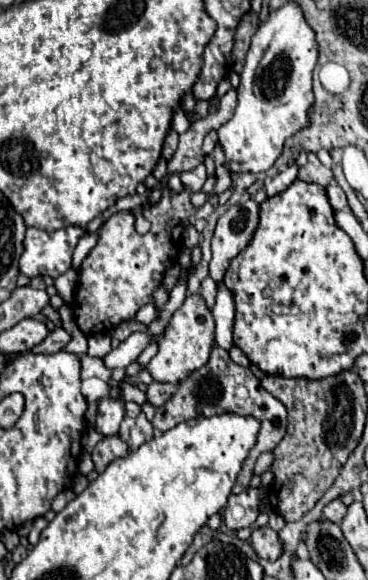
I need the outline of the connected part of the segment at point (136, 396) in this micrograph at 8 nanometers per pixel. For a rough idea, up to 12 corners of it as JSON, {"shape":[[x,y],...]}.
{"shape":[[121,383],[125,401],[147,403],[145,393],[131,383]]}

